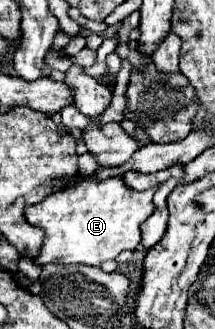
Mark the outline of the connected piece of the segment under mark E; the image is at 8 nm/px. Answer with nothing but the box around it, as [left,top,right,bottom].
[24,177,156,267]

